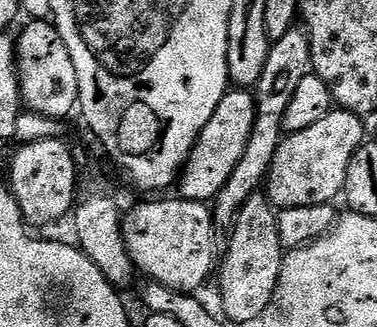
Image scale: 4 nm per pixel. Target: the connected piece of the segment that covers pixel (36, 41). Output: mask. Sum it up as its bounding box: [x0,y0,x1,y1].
[17,20,79,119]

